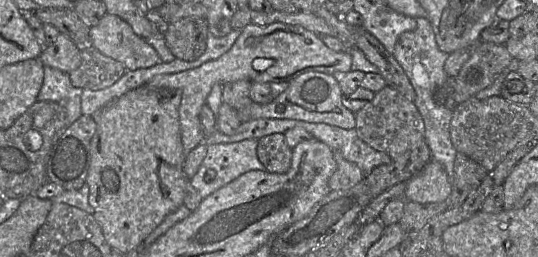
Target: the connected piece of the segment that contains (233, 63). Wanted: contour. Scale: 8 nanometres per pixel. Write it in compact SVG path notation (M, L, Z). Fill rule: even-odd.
M272 23L269 25L250 24L245 26L235 43L216 60L186 71L161 74L151 78L146 85L152 87L177 88L182 91L179 106L181 142L185 152L189 152L205 141L201 130L199 114L215 84L226 84L237 80L272 83L290 82L307 72L348 72L351 70L352 56L348 51L336 52L328 48L321 36L299 26Z

